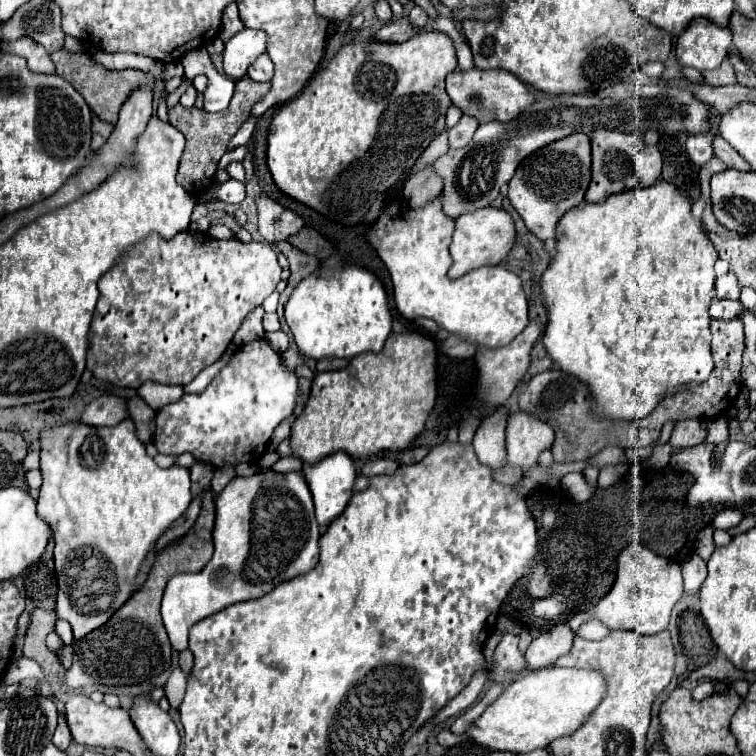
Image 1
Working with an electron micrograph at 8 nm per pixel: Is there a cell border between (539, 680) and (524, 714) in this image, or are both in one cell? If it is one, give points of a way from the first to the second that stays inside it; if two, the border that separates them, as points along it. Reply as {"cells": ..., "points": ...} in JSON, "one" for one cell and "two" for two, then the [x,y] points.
{"cells":"one","points":[[519,703]]}

